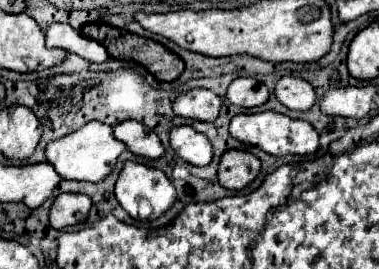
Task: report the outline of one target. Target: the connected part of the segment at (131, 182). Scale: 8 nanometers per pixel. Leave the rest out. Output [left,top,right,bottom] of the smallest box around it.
[114,160,176,218]

